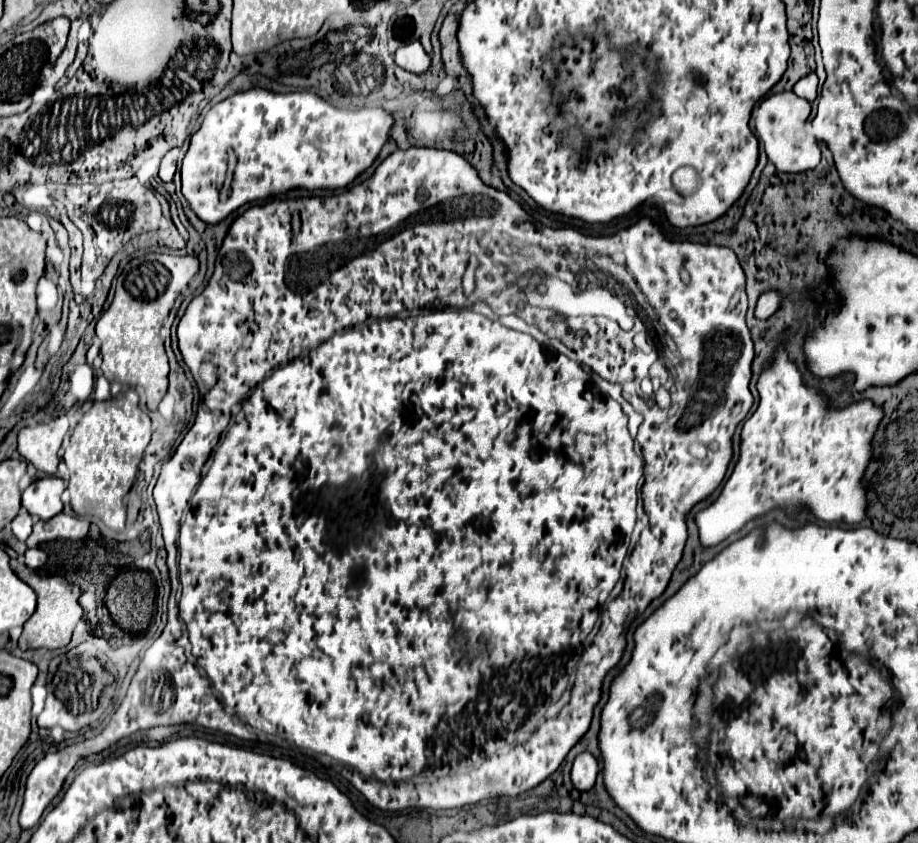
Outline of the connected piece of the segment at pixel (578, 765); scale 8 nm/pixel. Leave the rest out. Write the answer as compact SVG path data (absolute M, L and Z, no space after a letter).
M581 753L575 757L571 767L571 783L577 791L589 791L595 785L599 773L597 759L591 753Z

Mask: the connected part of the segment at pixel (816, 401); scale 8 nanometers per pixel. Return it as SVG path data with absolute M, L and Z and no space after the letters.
M777 351L773 367L761 373L757 391L759 407L743 423L739 461L719 499L695 519L701 545L713 547L721 543L749 519L765 515L773 507L785 507L787 513L797 507L809 507L827 523L861 523L865 519L861 475L865 473L865 463L869 463L871 437L881 419L881 409L869 401L859 401L845 409L827 409L827 401L815 389L803 385L785 351Z

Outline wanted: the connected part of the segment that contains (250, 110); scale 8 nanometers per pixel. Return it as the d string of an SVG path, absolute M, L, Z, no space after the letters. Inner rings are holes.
M249 89L233 93L231 97L223 99L221 103L213 105L199 131L191 137L191 145L185 153L181 165L181 179L183 179L183 195L189 201L195 215L205 223L219 223L237 207L251 203L255 199L263 199L271 193L287 193L289 189L303 187L303 189L337 189L347 187L361 171L365 171L375 157L379 155L381 147L387 141L389 127L393 125L393 117L383 109L335 109L315 93L297 91L297 93L271 93L267 89ZM227 147L235 149L237 155L237 169L233 175L231 191L227 201L219 199L219 189L225 181L227 169Z

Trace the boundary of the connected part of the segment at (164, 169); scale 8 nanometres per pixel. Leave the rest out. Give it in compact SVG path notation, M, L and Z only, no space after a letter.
M173 148L163 157L159 168L159 177L163 181L171 181L173 175L175 175L175 169L177 169L177 162L179 159L179 150Z

